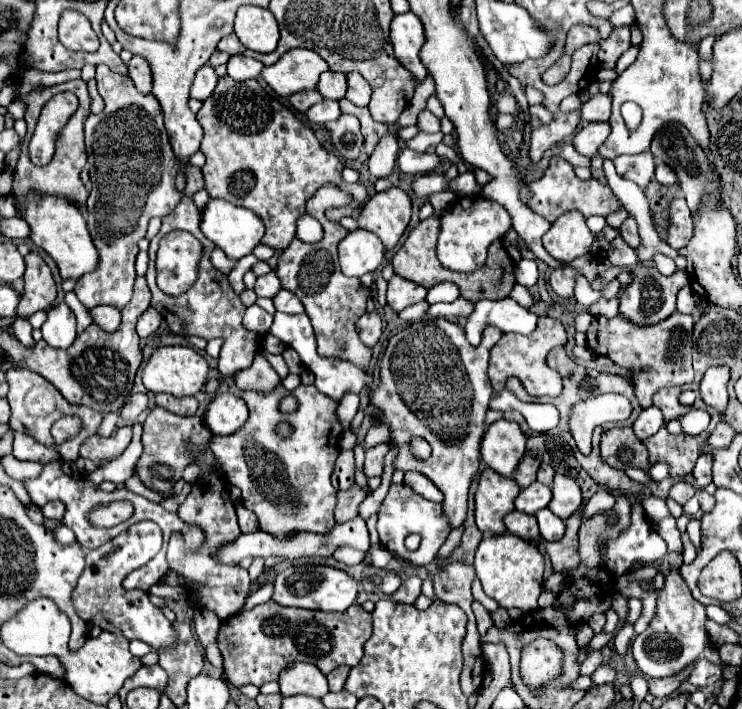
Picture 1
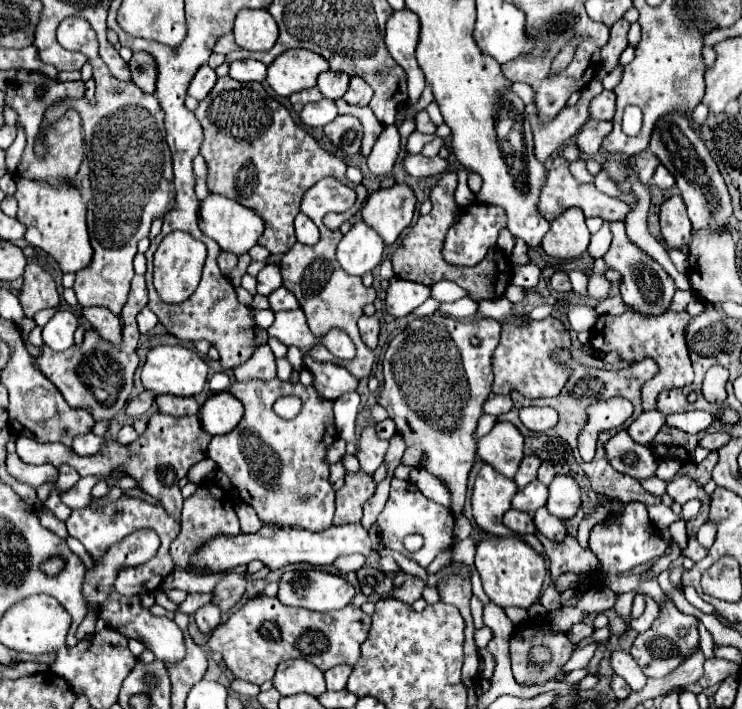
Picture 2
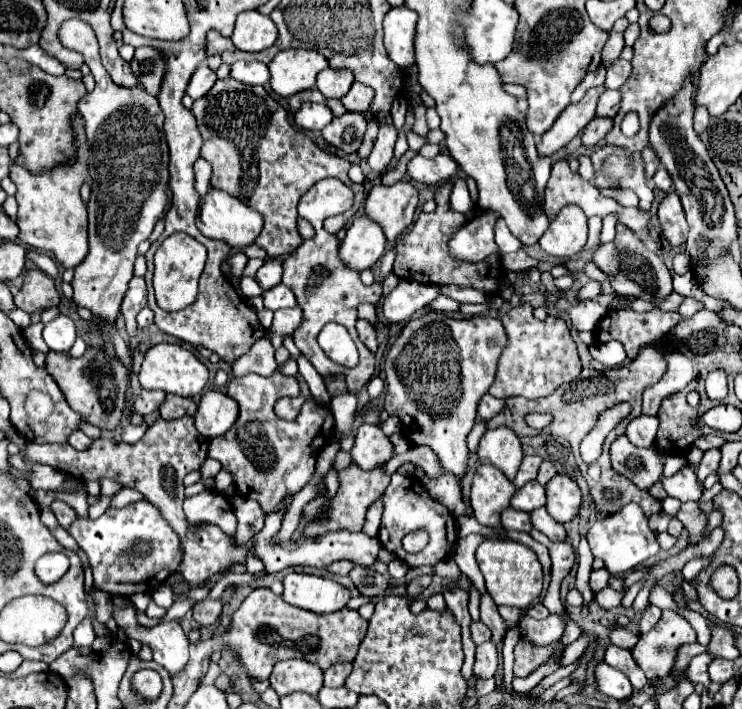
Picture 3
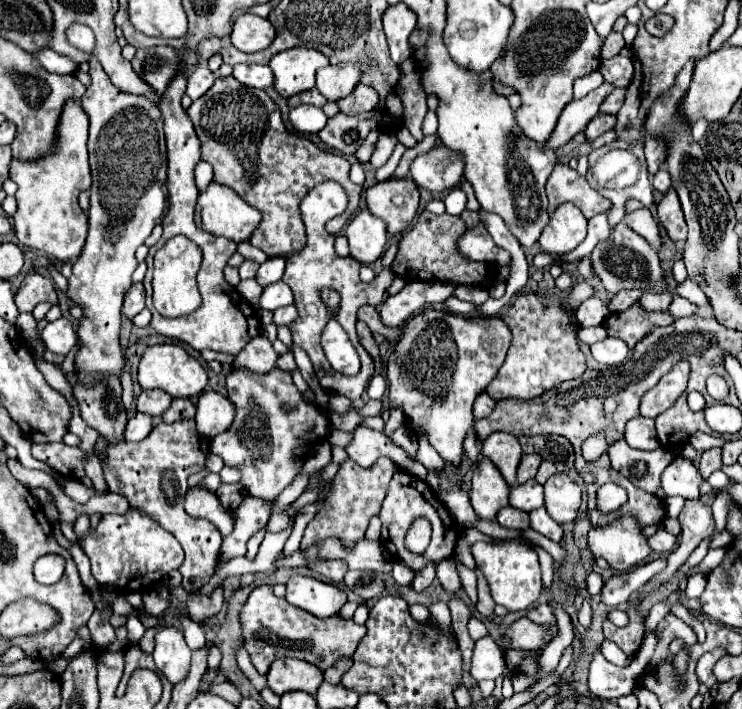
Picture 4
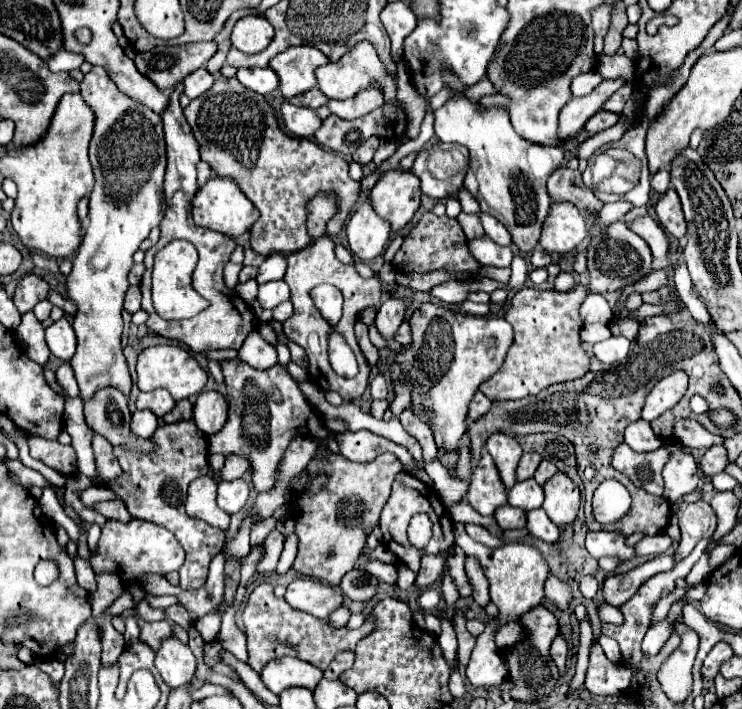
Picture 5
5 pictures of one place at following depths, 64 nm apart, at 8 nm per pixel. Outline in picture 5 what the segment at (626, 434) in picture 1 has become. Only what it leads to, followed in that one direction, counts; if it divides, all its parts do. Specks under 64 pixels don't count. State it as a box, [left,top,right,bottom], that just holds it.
[612,442,670,496]

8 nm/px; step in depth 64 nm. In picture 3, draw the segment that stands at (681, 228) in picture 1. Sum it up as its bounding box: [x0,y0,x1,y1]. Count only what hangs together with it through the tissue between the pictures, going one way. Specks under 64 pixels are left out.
[658,190,688,248]

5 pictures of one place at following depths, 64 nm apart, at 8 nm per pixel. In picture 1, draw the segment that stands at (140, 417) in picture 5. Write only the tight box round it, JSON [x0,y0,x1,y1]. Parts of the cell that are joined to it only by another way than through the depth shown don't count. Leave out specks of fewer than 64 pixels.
[80,426,132,464]

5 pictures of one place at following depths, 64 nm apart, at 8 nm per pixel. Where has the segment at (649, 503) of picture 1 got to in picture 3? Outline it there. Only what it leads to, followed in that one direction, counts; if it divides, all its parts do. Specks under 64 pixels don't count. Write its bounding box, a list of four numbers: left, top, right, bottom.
[650,510,672,534]

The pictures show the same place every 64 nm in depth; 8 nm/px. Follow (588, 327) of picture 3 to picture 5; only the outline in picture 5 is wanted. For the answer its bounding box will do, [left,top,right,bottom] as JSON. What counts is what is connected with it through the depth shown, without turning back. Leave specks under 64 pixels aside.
[580,294,613,324]

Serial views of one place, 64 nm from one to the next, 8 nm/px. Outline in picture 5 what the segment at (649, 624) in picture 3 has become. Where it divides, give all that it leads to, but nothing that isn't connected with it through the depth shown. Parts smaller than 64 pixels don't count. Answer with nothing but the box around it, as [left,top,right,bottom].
[652,590,686,624]

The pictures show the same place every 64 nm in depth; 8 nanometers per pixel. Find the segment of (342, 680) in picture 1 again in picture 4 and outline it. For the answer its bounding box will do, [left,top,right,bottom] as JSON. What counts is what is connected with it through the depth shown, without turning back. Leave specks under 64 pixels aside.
[324,658,352,684]

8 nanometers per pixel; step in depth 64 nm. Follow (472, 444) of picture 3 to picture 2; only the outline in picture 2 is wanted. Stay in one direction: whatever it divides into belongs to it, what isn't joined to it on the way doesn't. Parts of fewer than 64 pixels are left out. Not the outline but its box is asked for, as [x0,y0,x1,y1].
[474,414,497,441]

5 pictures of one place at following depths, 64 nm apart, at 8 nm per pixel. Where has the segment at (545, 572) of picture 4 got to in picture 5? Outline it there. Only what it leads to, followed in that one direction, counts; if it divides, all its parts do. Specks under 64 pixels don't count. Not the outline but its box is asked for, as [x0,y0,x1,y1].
[544,576,572,610]

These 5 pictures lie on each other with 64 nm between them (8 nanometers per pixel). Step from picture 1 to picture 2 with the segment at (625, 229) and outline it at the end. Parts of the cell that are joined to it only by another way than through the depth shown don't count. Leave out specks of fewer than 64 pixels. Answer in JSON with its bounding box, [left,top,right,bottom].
[625,180,690,290]

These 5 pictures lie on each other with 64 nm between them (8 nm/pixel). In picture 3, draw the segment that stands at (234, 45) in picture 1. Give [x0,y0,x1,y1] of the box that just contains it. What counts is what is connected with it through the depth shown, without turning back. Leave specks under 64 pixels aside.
[206,32,234,56]

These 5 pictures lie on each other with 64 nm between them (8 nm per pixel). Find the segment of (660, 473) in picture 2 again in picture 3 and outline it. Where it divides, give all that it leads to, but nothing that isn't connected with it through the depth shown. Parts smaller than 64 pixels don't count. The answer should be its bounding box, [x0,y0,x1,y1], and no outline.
[662,455,688,477]

